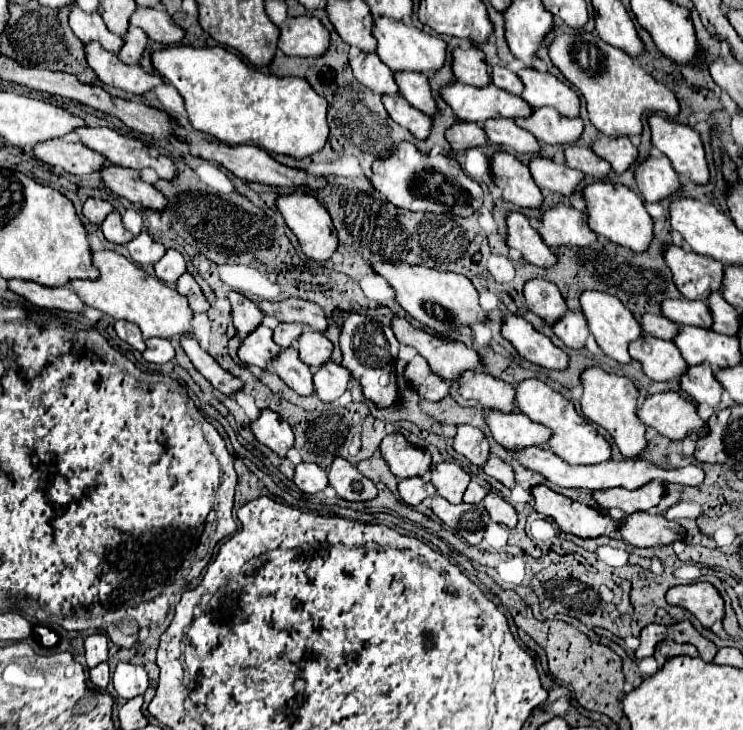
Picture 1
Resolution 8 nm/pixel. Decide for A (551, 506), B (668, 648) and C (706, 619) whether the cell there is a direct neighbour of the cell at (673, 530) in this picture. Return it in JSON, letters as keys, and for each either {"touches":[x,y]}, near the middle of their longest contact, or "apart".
{"A":{"touches":[621,522]},"B":"apart","C":"apart"}

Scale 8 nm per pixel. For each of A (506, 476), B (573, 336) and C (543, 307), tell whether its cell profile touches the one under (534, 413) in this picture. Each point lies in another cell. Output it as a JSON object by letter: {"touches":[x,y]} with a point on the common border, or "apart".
{"A":"apart","B":"apart","C":"apart"}

